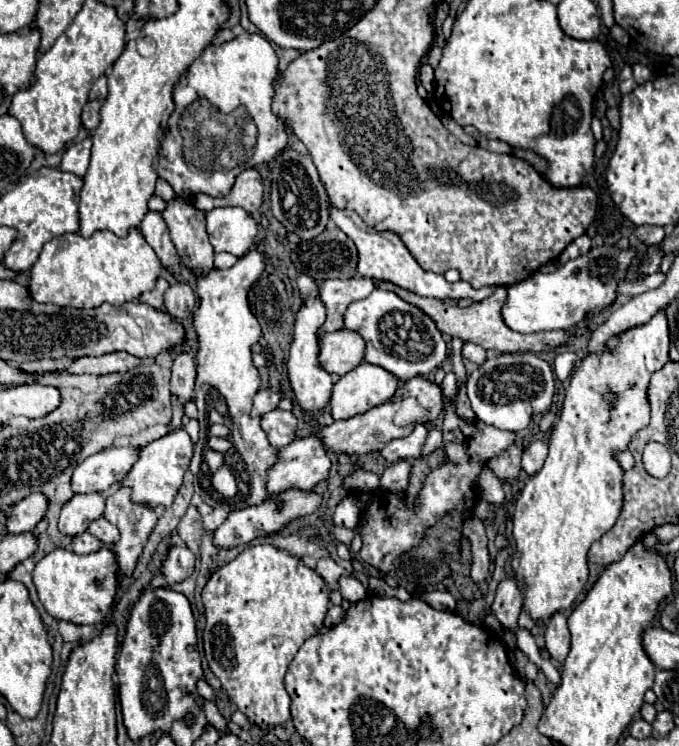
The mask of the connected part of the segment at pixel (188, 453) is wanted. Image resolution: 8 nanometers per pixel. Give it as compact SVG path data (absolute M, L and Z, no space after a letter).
M178 427L178 429L170 431L168 435L148 443L144 449L140 449L140 457L132 465L132 469L126 475L126 479L122 481L122 485L132 487L132 499L136 503L148 503L150 507L156 507L156 505L168 507L168 505L172 505L172 501L182 485L182 479L184 479L184 473L188 471L192 455L194 455L194 443L190 441L190 435L186 433L186 429Z

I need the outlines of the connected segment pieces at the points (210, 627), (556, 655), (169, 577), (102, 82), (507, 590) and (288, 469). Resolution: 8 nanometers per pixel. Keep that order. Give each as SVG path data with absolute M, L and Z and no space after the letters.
M256 545L244 549L234 561L212 573L202 591L202 601L206 615L206 625L202 631L204 657L212 673L220 679L230 701L250 719L250 723L256 723L258 727L286 723L290 719L290 695L284 689L284 673L300 645L308 637L316 635L324 625L330 603L324 579L288 551L272 545Z
M554 613L546 625L546 649L552 659L564 661L570 651L570 631L566 625L566 617L562 613Z
M176 545L170 547L168 559L164 561L164 567L162 567L162 573L168 585L180 583L186 577L190 577L194 571L194 561L196 561L194 553L188 547L176 547Z
M98 77L90 89L90 99L98 99L98 101L104 101L108 95L108 89L106 89L106 77Z
M508 577L498 585L498 591L496 591L494 603L490 605L490 611L504 627L518 629L516 619L522 611L522 595L520 595L520 589L518 589L514 577Z
M316 437L292 441L280 449L278 463L268 471L268 491L282 493L288 489L312 491L320 481L330 477L330 457Z

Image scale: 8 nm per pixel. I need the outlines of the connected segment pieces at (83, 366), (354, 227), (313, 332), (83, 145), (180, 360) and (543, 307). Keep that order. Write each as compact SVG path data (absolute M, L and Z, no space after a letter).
M108 353L100 357L80 357L72 361L72 365L66 369L68 373L92 373L92 375L108 375L108 373L126 373L128 369L140 365L142 361L130 353Z
M330 205L330 219L334 221L336 227L340 227L358 247L358 273L362 277L370 277L374 281L388 281L394 283L406 291L412 291L420 297L432 297L432 299L462 299L462 297L470 297L474 301L482 301L486 297L490 297L494 293L496 287L482 287L482 289L474 289L472 285L468 285L466 281L456 281L456 283L448 283L444 279L444 275L440 273L432 273L432 271L424 271L416 259L410 255L410 251L406 249L406 245L400 241L400 237L392 231L374 231L372 227L368 227L354 211L346 211L346 209L336 209L334 205Z
M301 273L298 277L298 291L302 297L302 305L296 311L296 323L294 323L294 341L290 347L290 357L288 357L288 377L290 377L290 385L292 391L296 395L296 403L312 413L312 411L322 411L324 405L328 405L330 395L332 395L332 387L334 387L334 379L328 371L324 371L318 363L318 353L320 353L320 327L326 321L326 309L324 303L320 301L320 291L318 291L318 283Z
M86 137L78 143L72 143L64 155L62 155L62 171L70 171L78 177L84 177L88 171L88 163L90 163L90 147L92 147L92 139Z
M180 351L172 365L170 383L172 383L172 393L178 395L182 403L186 403L188 399L194 399L194 379L196 379L194 359L186 351Z
M602 245L602 247L592 247L588 253L566 261L560 265L554 273L534 273L528 279L510 285L508 287L508 301L502 307L502 319L504 323L518 333L536 333L536 331L554 331L554 329L572 329L574 325L580 325L582 321L590 319L592 315L600 313L602 309L610 307L616 297L618 297L618 283L626 279L626 273L636 257L636 247L620 249L616 245Z

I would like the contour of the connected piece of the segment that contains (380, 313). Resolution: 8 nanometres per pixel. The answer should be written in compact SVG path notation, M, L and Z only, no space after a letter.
M374 289L370 297L352 303L346 311L344 323L348 329L358 331L366 341L366 361L388 369L400 381L408 381L416 375L426 377L440 367L448 355L446 341L436 323L422 309L400 299L394 291Z

